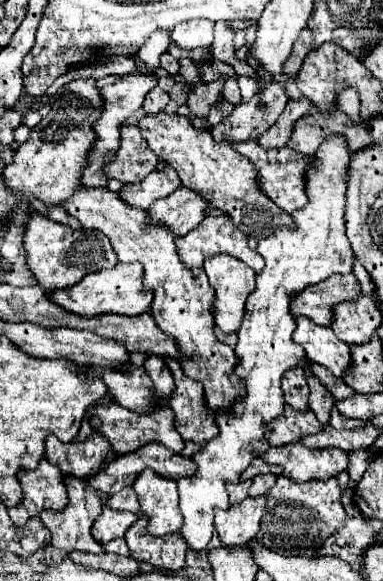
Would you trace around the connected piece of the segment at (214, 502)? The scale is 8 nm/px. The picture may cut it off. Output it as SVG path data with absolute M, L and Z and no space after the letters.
M329 136L321 148L315 154L315 160L311 162L309 170L307 170L307 196L309 196L309 204L305 208L299 208L293 212L293 220L295 220L295 230L289 228L277 228L271 236L263 238L257 246L257 252L265 258L265 268L257 274L255 278L255 290L249 294L247 304L245 304L245 316L243 316L243 324L237 332L239 342L235 348L235 354L241 358L241 362L235 368L235 374L239 374L245 384L247 384L247 396L245 400L237 400L237 404L233 406L233 412L219 412L217 414L217 424L219 424L219 436L209 440L209 444L205 444L205 448L201 448L195 456L193 462L197 464L197 472L193 476L187 478L179 478L177 486L179 486L179 508L183 512L183 526L179 530L179 534L185 538L185 542L189 544L191 550L199 552L205 550L211 536L213 536L213 512L215 508L229 508L229 496L225 490L227 482L239 482L243 470L251 464L253 458L263 456L265 450L269 448L269 444L265 442L263 436L263 428L267 422L275 420L285 406L285 398L283 398L283 390L281 390L281 376L285 370L295 368L301 358L305 358L305 350L293 342L293 330L295 330L295 316L291 314L291 300L301 294L305 290L305 286L309 284L317 284L325 278L329 278L331 274L347 274L351 272L353 266L353 250L349 246L349 240L345 236L345 222L343 222L343 212L345 212L345 186L347 186L347 168L349 168L349 160L351 154L347 150L347 142L341 136Z

